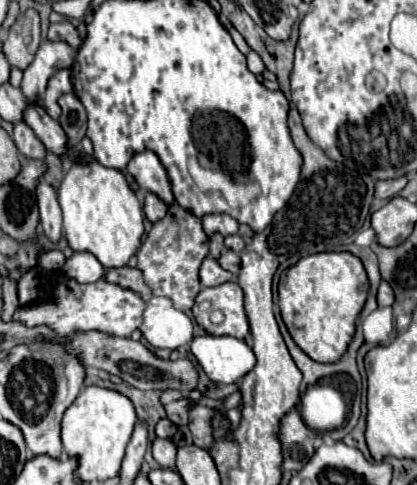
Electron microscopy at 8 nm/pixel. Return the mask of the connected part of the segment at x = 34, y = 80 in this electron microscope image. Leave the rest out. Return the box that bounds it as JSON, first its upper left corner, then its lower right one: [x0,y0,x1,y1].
[22,42,76,98]

